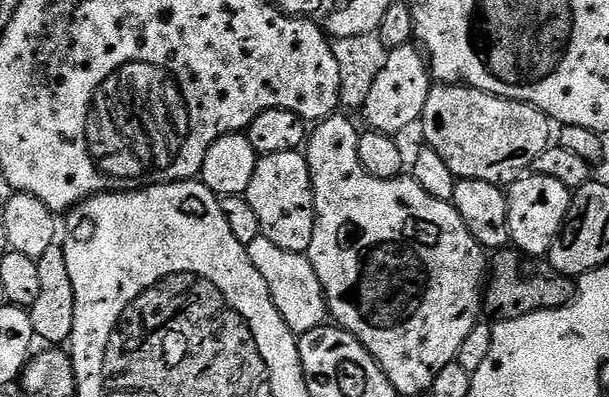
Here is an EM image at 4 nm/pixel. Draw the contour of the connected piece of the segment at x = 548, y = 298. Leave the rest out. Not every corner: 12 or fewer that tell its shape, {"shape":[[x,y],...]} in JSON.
{"shape":[[490,251],[479,295],[496,322],[567,297],[538,257]]}

